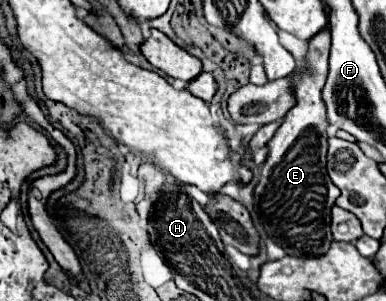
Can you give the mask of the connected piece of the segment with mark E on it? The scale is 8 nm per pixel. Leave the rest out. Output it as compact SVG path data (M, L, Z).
M325 26L317 36L313 36L307 42L307 56L305 56L305 68L295 70L291 80L291 90L295 96L295 106L285 114L279 130L275 136L267 142L267 160L261 168L261 180L255 186L255 210L261 218L261 224L267 232L267 236L277 242L289 256L323 256L323 252L331 246L331 206L335 204L335 198L339 196L339 188L331 182L325 166L327 158L327 114L325 104L321 98L321 88L327 78L327 54L329 54L329 26Z

